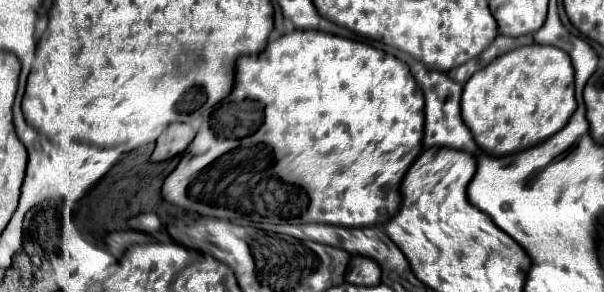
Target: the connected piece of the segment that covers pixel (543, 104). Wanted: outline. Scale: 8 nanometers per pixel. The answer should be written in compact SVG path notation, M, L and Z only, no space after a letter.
M527 45L493 59L465 83L461 95L461 117L471 129L477 145L491 155L511 155L549 139L567 125L575 109L577 103L571 59L565 51L553 45Z

